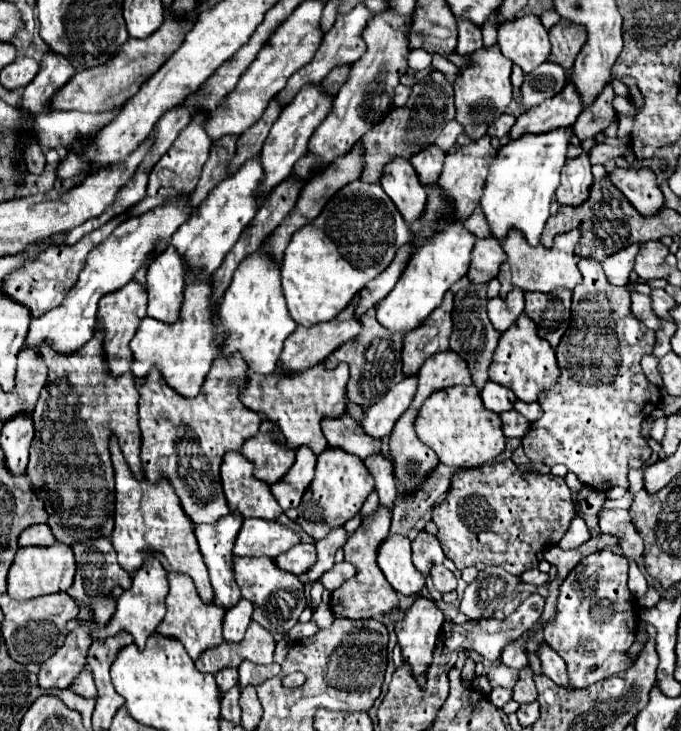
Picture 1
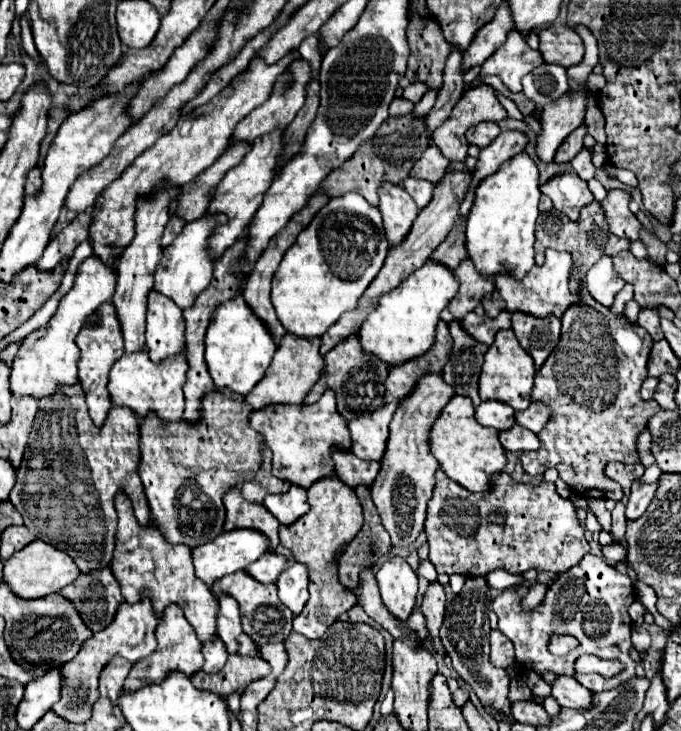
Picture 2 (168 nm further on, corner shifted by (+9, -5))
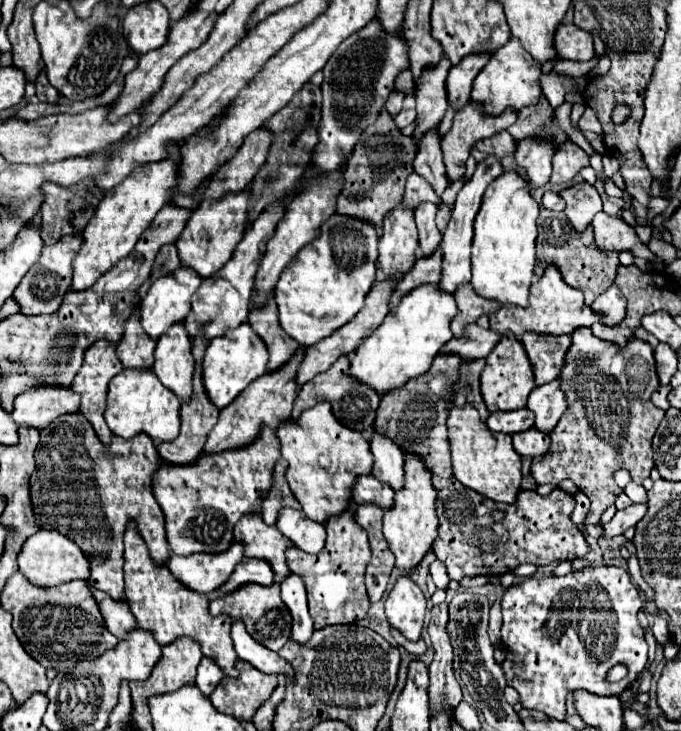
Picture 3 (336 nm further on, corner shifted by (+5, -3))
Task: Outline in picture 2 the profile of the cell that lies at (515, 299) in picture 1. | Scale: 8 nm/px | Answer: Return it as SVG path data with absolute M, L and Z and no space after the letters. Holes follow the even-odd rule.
M475 312L467 314L465 318L457 320L461 324L461 328L465 328L465 332L469 332L469 336L473 336L477 342L491 346L495 340L495 334L501 328L511 328L511 314L509 312L501 312L495 320L487 318L487 316L477 316Z

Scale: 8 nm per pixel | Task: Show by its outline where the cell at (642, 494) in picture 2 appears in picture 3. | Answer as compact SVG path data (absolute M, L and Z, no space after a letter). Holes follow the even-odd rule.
M631 504L629 508L617 512L613 516L613 520L603 526L605 536L619 536L619 534L623 534L627 528L635 526L645 514L647 514L647 504Z

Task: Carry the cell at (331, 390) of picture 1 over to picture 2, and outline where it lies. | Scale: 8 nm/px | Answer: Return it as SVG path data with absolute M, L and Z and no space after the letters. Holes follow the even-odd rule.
M325 392L319 402L311 406L269 406L251 414L251 428L265 436L265 444L273 452L273 476L289 480L301 488L309 488L315 480L335 474L331 450L351 450L347 422L335 408L335 394ZM307 408L307 410L305 410Z

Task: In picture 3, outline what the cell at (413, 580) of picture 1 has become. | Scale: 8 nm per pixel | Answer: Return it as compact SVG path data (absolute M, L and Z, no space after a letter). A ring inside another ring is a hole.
M399 576L385 600L385 612L391 626L401 630L409 640L421 636L425 618L425 598L419 586L409 576Z

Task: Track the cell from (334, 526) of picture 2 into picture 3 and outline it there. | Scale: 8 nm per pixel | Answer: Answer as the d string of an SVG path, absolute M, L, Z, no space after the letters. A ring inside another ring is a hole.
M351 508L331 516L327 520L327 540L321 554L307 554L297 546L287 548L287 564L291 572L297 572L305 578L307 596L309 596L309 614L313 616L315 630L321 630L329 624L349 624L365 618L370 606L363 574L371 558L369 542L365 530L355 522Z

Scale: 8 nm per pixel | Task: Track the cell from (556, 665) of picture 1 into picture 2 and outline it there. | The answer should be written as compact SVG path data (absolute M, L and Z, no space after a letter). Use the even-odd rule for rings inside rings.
M557 676L551 694L563 708L573 708L573 710L593 708L593 694L569 676Z

